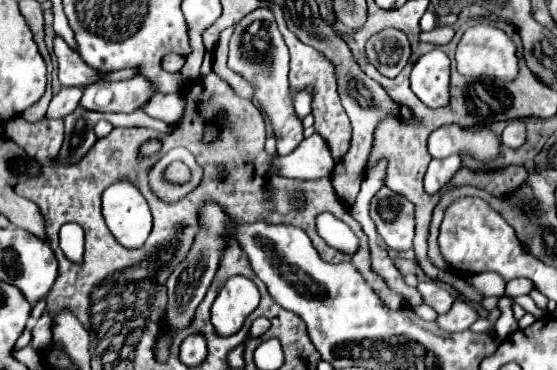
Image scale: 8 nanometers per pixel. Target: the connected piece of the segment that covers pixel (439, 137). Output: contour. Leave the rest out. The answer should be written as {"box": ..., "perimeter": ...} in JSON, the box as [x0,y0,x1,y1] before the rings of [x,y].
{"box":[428,124,498,160],"perimeter":[[[458,124],[440,126],[428,136],[428,152],[434,158],[468,152],[480,160],[498,156],[498,140],[490,130],[462,130]]]}

